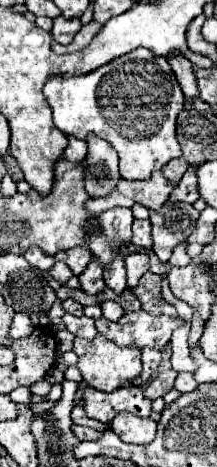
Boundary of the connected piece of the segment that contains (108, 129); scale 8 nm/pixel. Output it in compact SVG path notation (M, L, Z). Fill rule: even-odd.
M137 48L93 70L93 74L85 74L77 78L55 76L45 84L43 94L47 98L47 104L53 110L53 122L63 134L85 140L87 134L93 132L115 146L119 154L119 172L121 178L125 180L149 180L155 170L161 170L169 160L181 156L181 148L175 136L175 124L179 112L183 110L185 96L179 88L177 78L173 76L167 58L163 56L155 56L145 48Z

